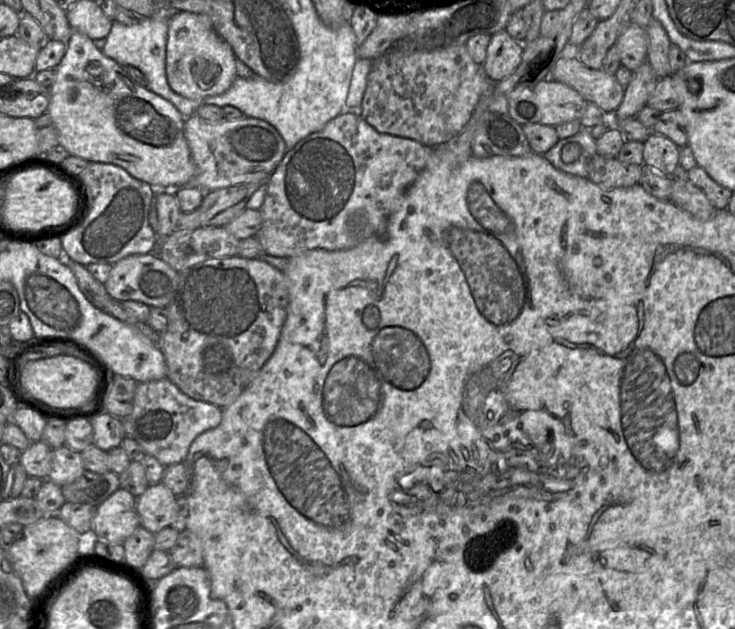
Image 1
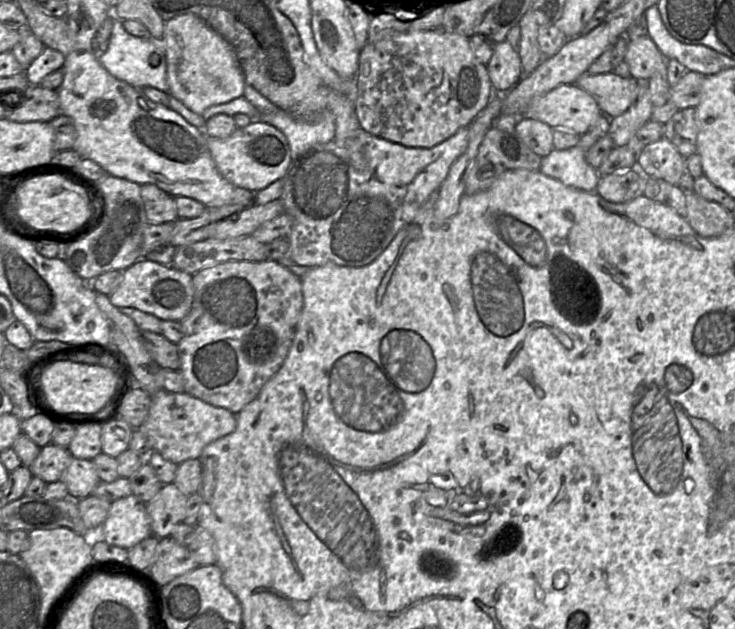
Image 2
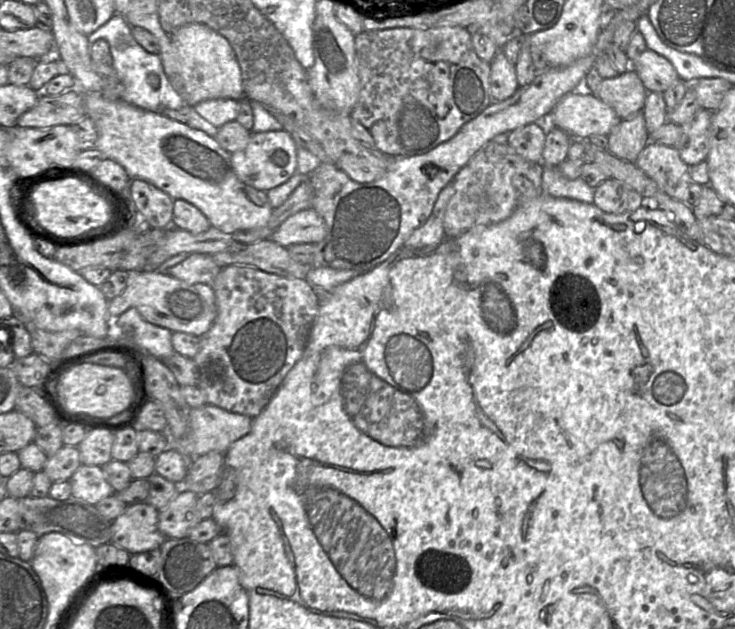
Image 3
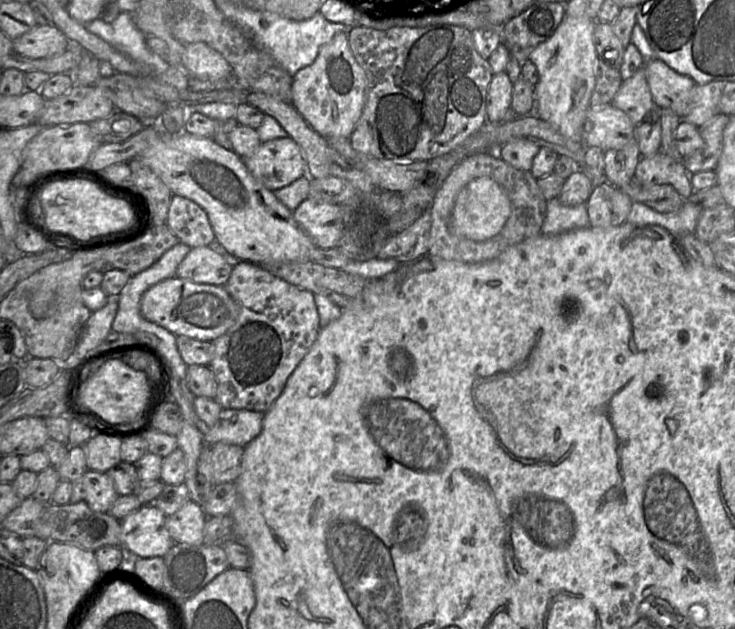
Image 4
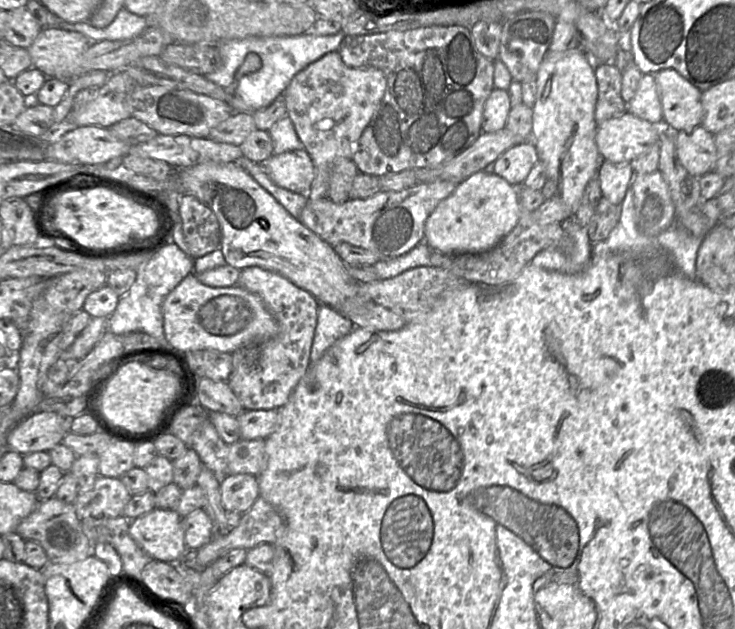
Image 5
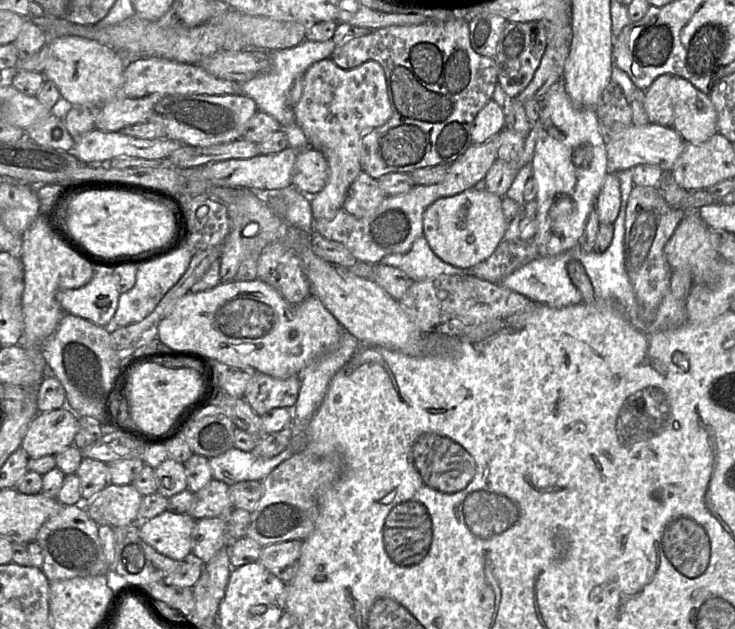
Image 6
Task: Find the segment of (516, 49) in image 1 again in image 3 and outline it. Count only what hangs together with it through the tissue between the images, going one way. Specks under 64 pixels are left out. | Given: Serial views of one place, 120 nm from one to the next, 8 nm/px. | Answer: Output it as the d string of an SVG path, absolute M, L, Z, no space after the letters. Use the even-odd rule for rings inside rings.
M503 52L496 54L490 63L491 101L500 102L511 97L520 86L516 77L516 66L509 62Z

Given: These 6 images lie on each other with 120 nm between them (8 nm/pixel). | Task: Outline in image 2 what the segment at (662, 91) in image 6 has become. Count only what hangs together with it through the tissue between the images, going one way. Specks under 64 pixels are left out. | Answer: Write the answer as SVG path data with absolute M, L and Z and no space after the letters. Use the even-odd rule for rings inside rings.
M613 71L602 74L582 74L575 84L588 92L609 118L623 114L636 100L639 81L632 76L623 78Z

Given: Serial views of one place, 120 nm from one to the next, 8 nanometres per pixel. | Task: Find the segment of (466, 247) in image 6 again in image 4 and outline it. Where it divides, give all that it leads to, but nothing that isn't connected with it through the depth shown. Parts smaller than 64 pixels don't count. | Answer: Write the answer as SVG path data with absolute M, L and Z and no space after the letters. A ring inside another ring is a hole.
M488 176L470 181L457 195L450 216L450 228L458 236L484 241L497 235L511 213L511 203L500 185Z

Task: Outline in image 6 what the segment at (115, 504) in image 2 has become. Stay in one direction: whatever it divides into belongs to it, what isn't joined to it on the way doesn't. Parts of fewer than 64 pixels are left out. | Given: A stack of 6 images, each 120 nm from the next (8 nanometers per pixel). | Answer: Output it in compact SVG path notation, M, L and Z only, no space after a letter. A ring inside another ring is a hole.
M166 510L138 523L143 540L160 554L181 561L192 553L196 520L188 513Z

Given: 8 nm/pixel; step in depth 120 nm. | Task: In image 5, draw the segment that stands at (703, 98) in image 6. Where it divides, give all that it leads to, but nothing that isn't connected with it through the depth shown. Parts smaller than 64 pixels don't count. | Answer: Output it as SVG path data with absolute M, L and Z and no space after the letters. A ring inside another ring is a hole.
M666 68L654 74L663 112L663 124L673 133L690 132L701 126L701 91L676 70Z

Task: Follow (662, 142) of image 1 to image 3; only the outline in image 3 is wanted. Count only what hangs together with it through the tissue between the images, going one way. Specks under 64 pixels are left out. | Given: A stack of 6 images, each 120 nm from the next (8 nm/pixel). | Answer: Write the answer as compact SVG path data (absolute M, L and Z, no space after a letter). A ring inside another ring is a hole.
M649 142L636 159L636 164L646 175L652 178L659 186L659 190L677 200L683 200L683 194L687 191L690 182L690 167L680 157L677 149Z

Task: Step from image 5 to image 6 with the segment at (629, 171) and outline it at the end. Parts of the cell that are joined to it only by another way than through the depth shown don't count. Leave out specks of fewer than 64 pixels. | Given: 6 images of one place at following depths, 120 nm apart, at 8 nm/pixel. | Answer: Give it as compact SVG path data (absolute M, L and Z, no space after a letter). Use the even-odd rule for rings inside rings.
M608 172L596 198L596 212L601 224L613 224L621 205L620 182L617 173Z

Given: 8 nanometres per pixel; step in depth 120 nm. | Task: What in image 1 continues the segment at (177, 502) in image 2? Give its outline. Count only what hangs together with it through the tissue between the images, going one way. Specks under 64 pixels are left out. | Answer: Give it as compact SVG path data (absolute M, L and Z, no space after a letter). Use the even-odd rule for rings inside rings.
M164 484L149 487L136 498L141 525L153 534L171 526L175 515L177 496Z

